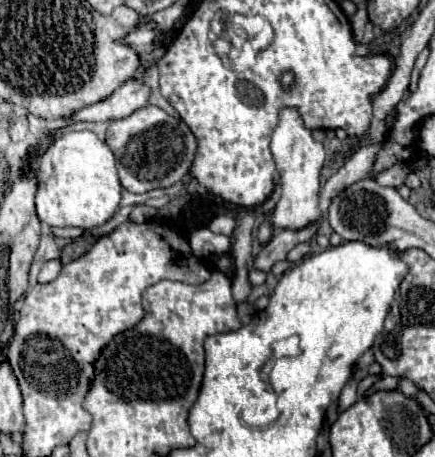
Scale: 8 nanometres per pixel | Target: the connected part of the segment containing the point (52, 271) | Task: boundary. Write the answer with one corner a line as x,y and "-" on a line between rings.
53,259
53,261
43,263
41,273
39,273
39,283
49,283
49,281
53,281
53,279
61,273
61,269
63,269
63,263
61,263
59,259

